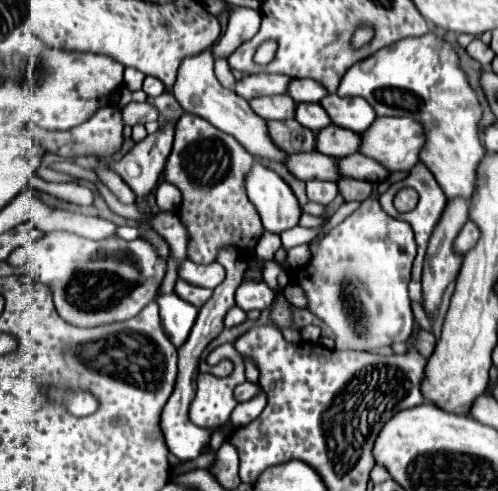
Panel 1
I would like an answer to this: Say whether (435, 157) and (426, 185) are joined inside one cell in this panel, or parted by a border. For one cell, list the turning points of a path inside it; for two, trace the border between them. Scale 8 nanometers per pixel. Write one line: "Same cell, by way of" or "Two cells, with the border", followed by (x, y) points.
Two cells, with the border (421, 161), (428, 167), (428, 170), (432, 172), (434, 178), (436, 179), (436, 182), (440, 185), (440, 188), (442, 188), (448, 200)

